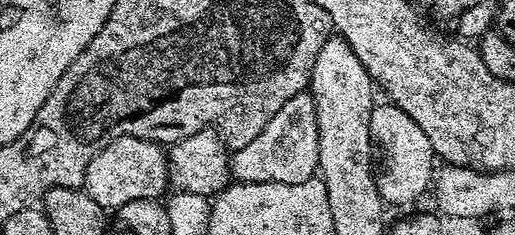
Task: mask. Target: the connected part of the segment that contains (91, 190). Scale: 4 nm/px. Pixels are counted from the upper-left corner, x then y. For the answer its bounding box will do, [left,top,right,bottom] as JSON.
[83,137,171,209]

